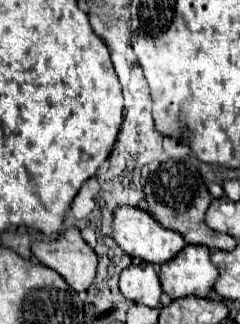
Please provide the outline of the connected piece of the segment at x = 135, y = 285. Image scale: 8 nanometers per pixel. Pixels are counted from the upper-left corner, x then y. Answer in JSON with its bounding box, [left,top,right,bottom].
[119,262,163,308]

